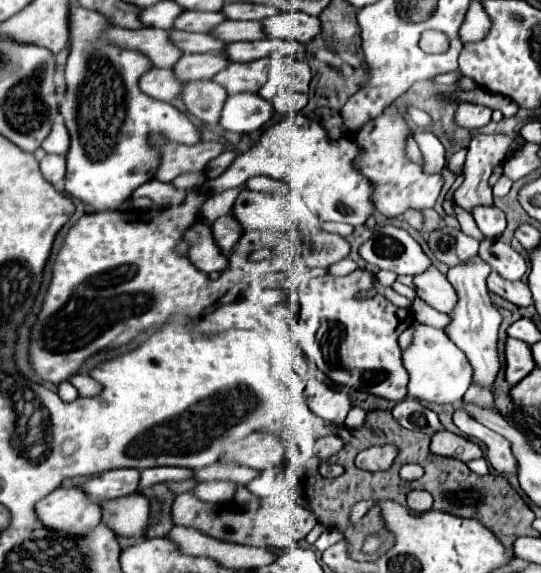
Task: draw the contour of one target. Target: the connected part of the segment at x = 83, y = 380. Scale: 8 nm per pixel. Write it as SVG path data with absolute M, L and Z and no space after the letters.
M77 374L77 376L73 376L71 380L69 380L77 390L79 390L79 396L83 396L83 398L87 398L87 396L97 396L99 392L101 392L101 384L99 382L95 382L89 374Z

